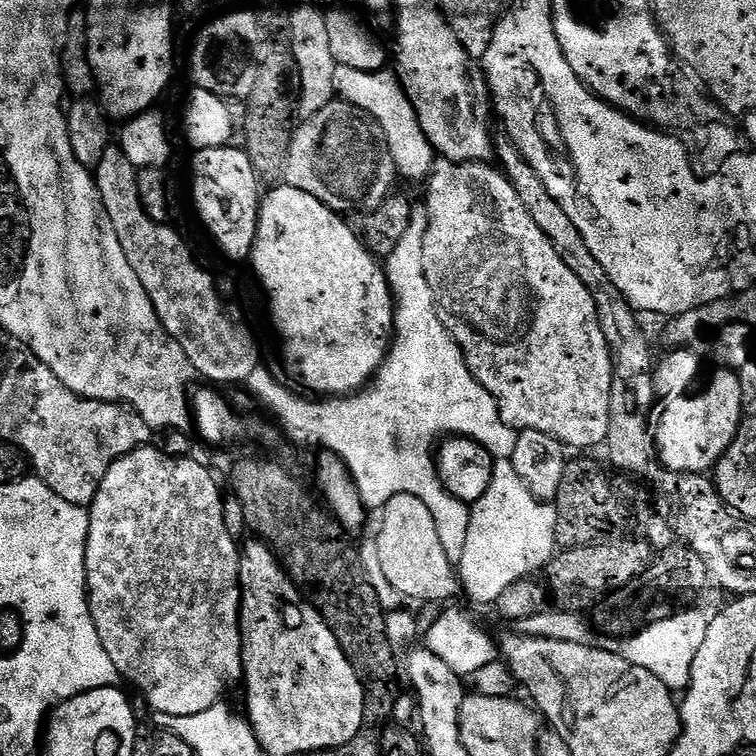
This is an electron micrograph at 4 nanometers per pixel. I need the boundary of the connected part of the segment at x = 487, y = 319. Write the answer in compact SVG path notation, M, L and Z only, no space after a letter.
M437 159L428 173L428 208L426 207L426 234L422 242L422 270L426 278L426 286L430 286L430 294L434 298L434 306L442 326L452 335L452 341L462 350L468 368L474 378L492 395L498 410L502 414L502 422L516 429L517 433L526 430L542 430L542 434L550 434L550 438L572 448L600 448L606 438L606 430L610 422L610 385L612 384L612 355L600 338L598 314L590 290L582 286L570 274L566 262L558 258L554 246L550 246L550 238L538 230L534 218L526 214L518 194L514 194L514 186L504 176L499 167L489 166L484 162L456 164L452 160Z

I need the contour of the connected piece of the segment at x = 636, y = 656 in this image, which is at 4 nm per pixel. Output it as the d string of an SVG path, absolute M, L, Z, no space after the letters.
M702 605L684 609L670 619L663 619L662 622L649 625L641 632L623 639L619 643L621 646L618 646L620 655L632 665L649 670L673 692L685 691L692 683L693 664L705 645L709 628L720 613L719 606Z

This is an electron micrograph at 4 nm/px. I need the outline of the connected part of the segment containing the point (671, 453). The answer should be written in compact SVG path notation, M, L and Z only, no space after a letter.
M720 370L704 389L673 396L654 424L656 455L672 472L702 472L715 469L720 455L732 445L742 423L740 377L735 371Z

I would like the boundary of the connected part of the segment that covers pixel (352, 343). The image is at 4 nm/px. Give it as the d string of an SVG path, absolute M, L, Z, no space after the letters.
M286 183L279 187L260 201L250 265L268 299L268 312L280 339L284 364L301 384L299 387L309 388L304 390L317 397L351 396L371 381L388 357L390 333L394 328L394 301L388 277L381 261L373 256L363 239L350 230L341 213L330 210L318 202L314 194L306 194L306 190L291 188Z

